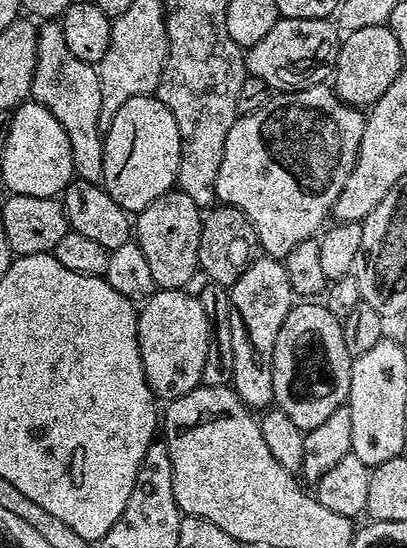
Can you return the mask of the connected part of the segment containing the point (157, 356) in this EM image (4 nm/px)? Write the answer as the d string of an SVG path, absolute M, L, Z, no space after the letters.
M158 289L139 308L136 316L142 369L146 373L148 388L152 391L153 396L160 401L177 399L201 386L202 369L206 369L206 349L210 341L206 309L200 304L199 298L195 294L187 295L188 293L184 289L178 291Z

